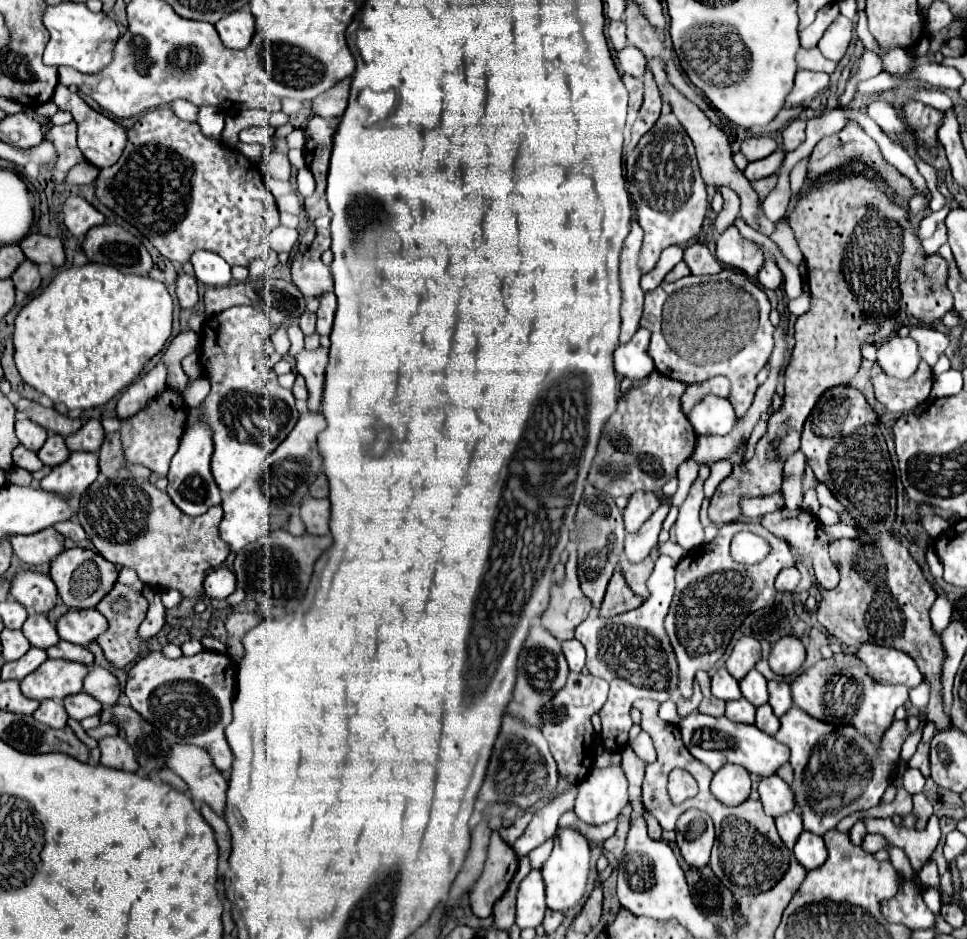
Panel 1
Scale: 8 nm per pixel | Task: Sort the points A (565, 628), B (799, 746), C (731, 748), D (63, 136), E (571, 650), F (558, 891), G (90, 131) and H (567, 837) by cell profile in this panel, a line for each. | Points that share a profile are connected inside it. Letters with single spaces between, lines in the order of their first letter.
A
B
C
D
E
F H
G

